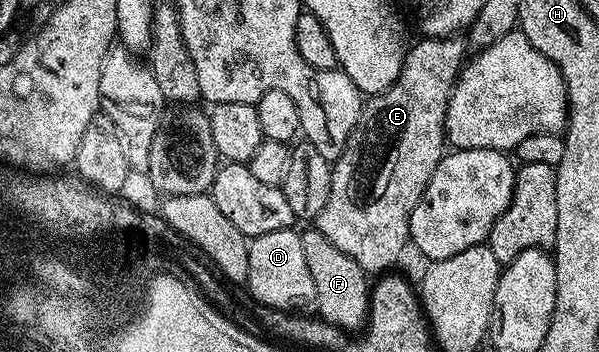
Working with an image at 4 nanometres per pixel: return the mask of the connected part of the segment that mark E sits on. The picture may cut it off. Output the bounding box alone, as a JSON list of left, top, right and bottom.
[316,37,468,273]

